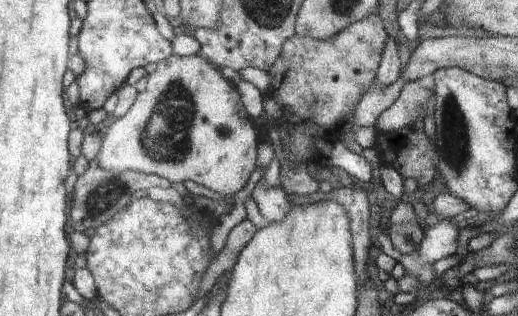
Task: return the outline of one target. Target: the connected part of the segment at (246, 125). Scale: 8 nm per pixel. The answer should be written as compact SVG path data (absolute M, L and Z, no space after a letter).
M172 53L157 63L156 70L147 76L147 86L138 92L130 109L116 119L110 127L102 128L103 142L96 159L100 167L117 174L124 170L136 170L154 174L172 183L194 181L225 198L238 193L250 173L256 167L256 132L250 114L240 101L240 92L220 75L220 69L197 54L186 57Z

